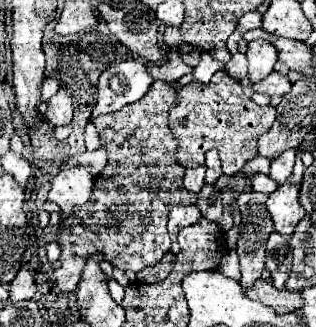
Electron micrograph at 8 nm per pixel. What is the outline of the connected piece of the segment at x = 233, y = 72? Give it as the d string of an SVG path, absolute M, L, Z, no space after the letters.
M233 54L231 60L225 64L225 72L229 76L233 76L235 80L241 80L247 76L247 62L245 62L245 54Z

